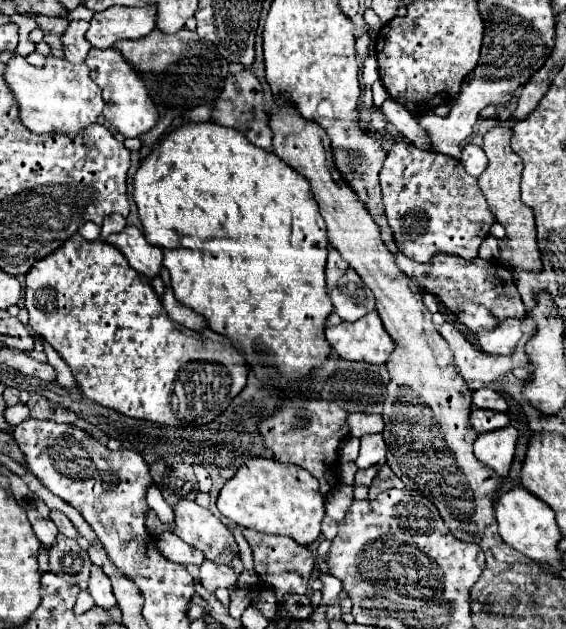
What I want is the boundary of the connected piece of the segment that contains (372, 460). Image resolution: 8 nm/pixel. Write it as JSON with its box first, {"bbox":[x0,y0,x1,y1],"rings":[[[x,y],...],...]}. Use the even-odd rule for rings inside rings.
{"bbox":[355,435,387,469],"rings":[[[367,435],[361,439],[361,451],[359,451],[359,457],[355,463],[359,469],[367,469],[371,465],[383,463],[385,453],[387,453],[387,447],[385,447],[383,437],[381,435]]]}

